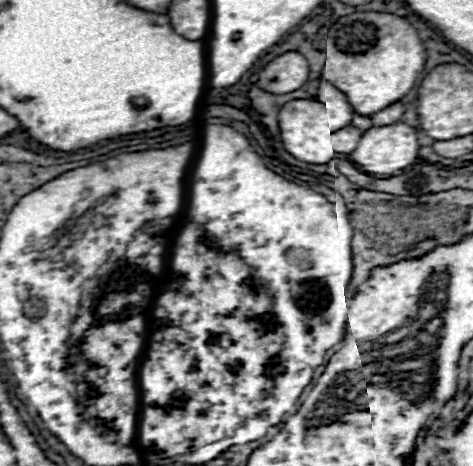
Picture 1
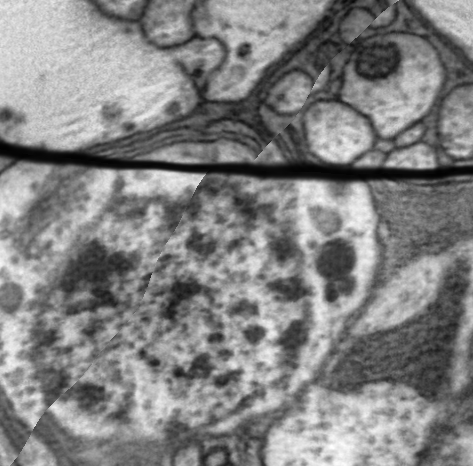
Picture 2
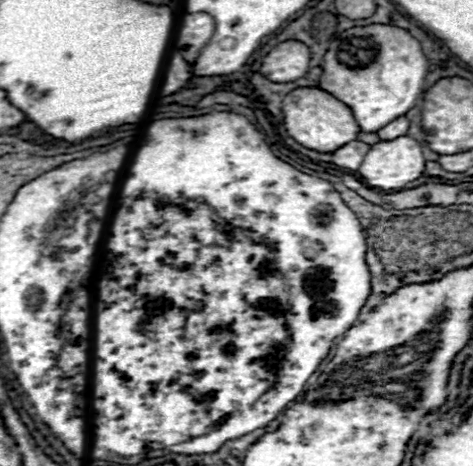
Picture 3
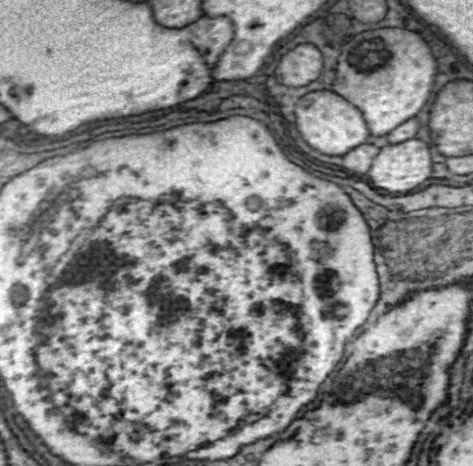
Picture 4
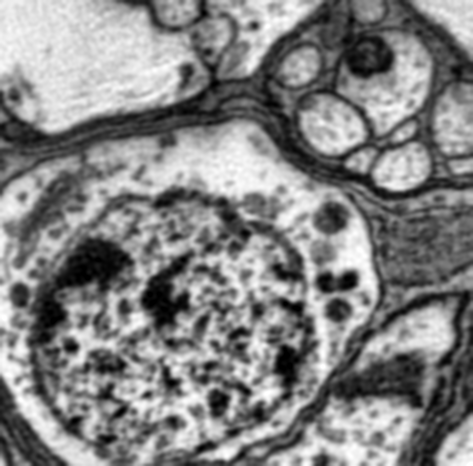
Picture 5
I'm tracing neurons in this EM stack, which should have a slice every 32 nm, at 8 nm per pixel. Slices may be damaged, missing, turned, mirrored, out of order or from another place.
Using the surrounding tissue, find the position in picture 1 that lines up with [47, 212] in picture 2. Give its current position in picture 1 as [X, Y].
[73, 230]

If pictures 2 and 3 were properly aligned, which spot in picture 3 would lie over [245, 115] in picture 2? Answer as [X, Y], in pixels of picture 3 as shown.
[237, 85]

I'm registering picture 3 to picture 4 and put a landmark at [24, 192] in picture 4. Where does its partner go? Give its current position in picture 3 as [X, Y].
[41, 195]

